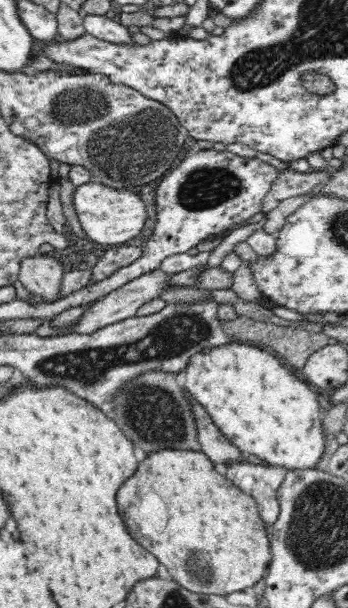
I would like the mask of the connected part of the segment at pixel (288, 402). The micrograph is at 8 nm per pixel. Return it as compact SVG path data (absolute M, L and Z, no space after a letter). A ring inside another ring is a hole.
M247 342L205 348L191 356L181 378L182 387L208 411L222 434L245 456L254 454L269 465L287 471L319 468L326 435L318 392L292 375L289 366L280 363L274 355Z

